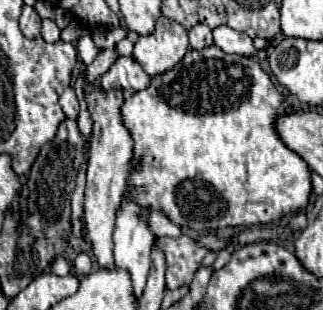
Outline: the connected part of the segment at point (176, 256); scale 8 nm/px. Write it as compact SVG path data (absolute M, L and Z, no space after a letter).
M189 236L179 238L159 238L157 242L165 252L167 260L167 288L175 290L183 284L189 284L203 260L209 252L205 246L193 242Z

